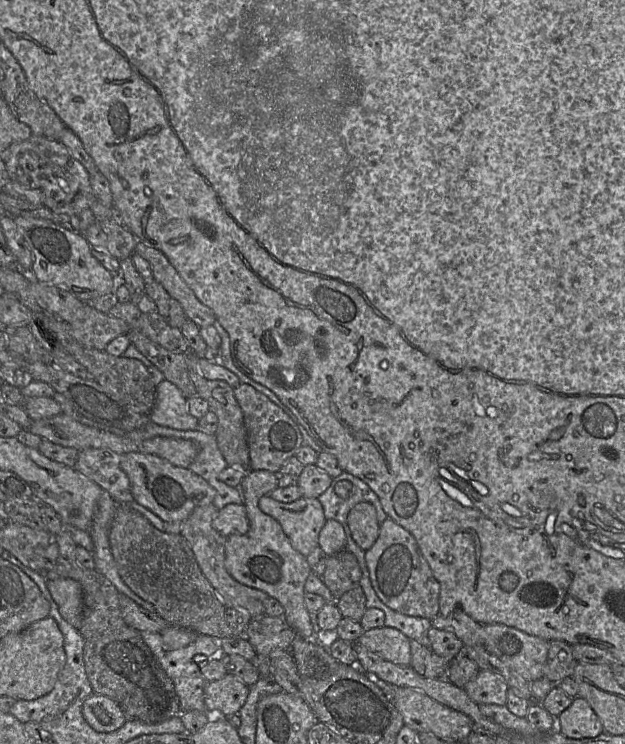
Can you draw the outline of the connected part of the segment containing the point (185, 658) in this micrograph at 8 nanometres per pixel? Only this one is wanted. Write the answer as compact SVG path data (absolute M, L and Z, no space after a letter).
M140 631L140 633L143 641L156 657L161 668L173 682L175 692L179 699L181 712L208 712L204 702L204 688L207 681L201 673L201 666L211 658L219 656L221 652L221 642L217 638L208 635L199 635L194 642L186 647L166 651L163 649L161 633L148 631Z

